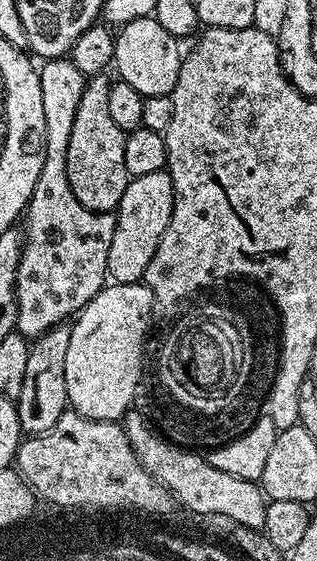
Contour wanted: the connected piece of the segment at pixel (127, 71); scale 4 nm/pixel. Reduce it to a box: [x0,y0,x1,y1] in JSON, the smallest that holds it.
[114,16,182,97]

